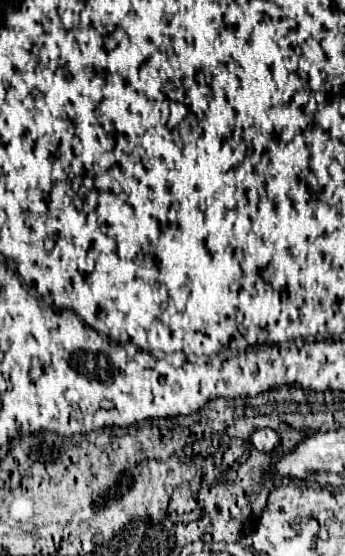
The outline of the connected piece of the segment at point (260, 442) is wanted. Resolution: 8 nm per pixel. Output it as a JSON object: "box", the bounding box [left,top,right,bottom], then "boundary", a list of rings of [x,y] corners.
{"box":[251,429,279,453],"boundary":[[[257,429],[251,437],[251,443],[261,451],[261,453],[273,453],[275,447],[279,445],[279,435],[273,429]]]}

